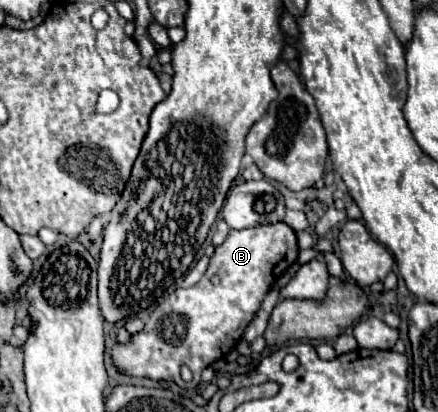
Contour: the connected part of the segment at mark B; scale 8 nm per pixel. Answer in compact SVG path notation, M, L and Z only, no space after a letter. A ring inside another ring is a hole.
M284 222L232 230L226 242L216 246L210 266L198 284L190 288L176 288L176 292L166 296L160 306L154 308L146 326L134 334L130 342L118 342L112 346L112 364L126 376L144 376L176 382L180 388L198 388L202 384L202 370L236 348L272 282L290 268L290 254L296 258L298 244L294 230ZM214 274L220 274L218 286L210 282L210 276ZM172 320L176 320L176 332ZM182 366L192 370L192 382L184 382L180 378Z

